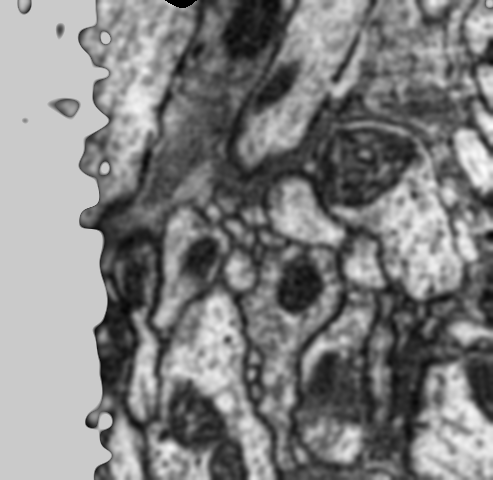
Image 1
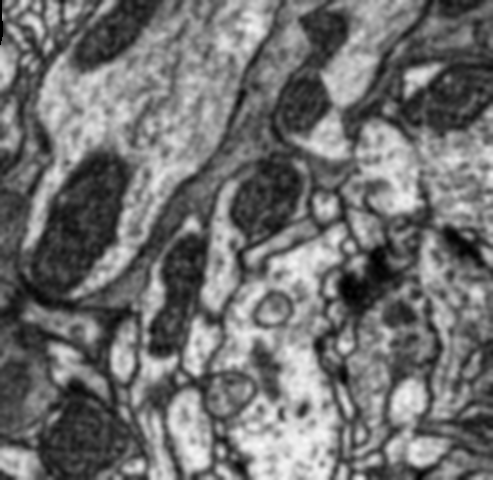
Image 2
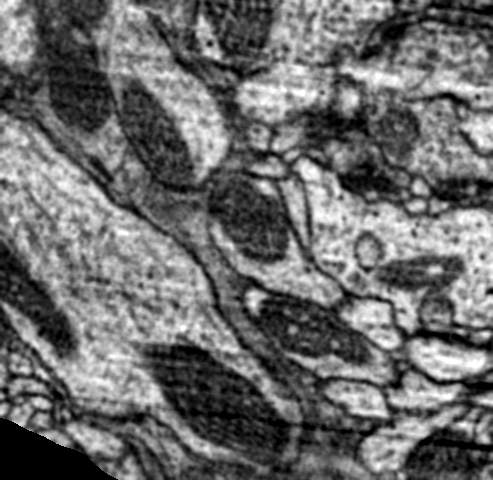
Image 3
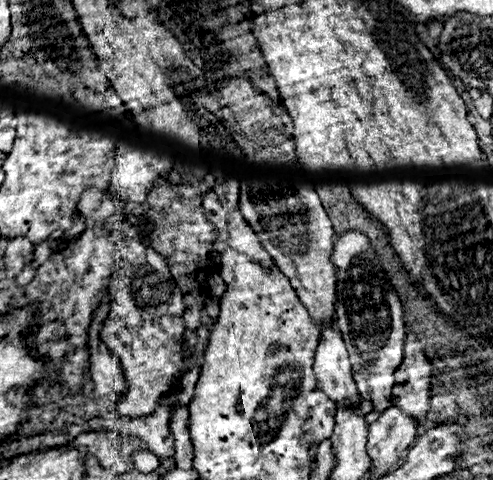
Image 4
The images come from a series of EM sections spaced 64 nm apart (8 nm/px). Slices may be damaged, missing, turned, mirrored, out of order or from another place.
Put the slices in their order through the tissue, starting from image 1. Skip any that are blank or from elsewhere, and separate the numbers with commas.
1, 4, 3, 2

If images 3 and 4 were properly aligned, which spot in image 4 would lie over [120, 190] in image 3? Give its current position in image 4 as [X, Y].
[288, 143]

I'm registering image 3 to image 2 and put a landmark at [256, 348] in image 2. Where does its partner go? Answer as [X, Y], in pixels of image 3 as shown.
[400, 274]

